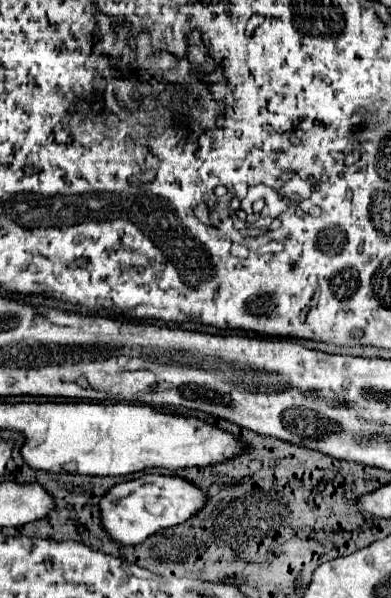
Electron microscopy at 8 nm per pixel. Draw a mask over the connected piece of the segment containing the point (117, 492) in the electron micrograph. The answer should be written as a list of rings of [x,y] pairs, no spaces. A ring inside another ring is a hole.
[[[141,475],[133,481],[123,481],[115,487],[111,487],[99,503],[99,517],[101,527],[105,533],[121,543],[121,545],[139,545],[149,535],[153,535],[159,529],[179,525],[195,515],[197,509],[203,507],[205,495],[201,489],[191,485],[189,481],[183,481],[181,477],[167,477],[167,475]]]

